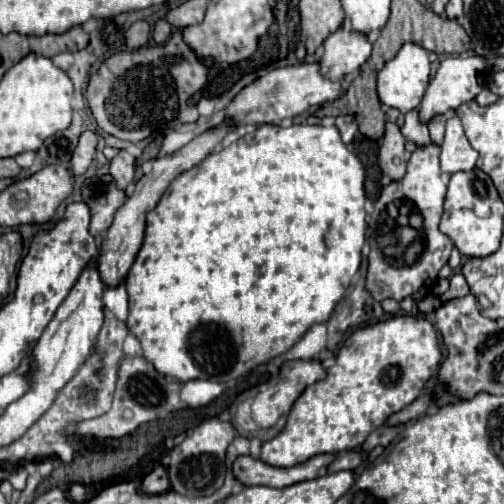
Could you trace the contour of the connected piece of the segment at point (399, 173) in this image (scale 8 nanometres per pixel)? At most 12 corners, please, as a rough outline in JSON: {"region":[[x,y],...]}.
{"region":[[386,123],[378,165],[392,181],[406,173],[404,137]]}

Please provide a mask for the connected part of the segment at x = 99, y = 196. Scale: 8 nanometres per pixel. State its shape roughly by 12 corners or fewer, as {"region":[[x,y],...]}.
{"region":[[112,175],[82,181],[94,237],[112,225],[126,201]]}

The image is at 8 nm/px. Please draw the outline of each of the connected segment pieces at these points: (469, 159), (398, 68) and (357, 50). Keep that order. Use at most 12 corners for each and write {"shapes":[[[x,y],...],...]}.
{"shapes":[[[456,115],[440,151],[444,173],[472,171],[478,151]],[[416,43],[378,71],[378,97],[408,113],[430,81],[428,51]],[[348,27],[322,47],[328,81],[354,73],[372,53],[370,37]]]}

